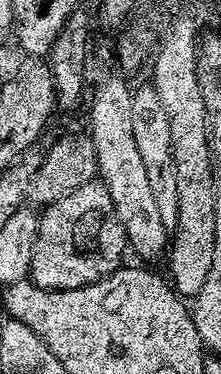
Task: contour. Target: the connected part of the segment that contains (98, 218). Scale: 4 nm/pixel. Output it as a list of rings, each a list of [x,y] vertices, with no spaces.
[[[48,206],[42,214],[40,233],[35,247],[31,277],[42,289],[79,290],[94,285],[122,268],[122,259],[128,247],[128,230],[112,210],[106,209],[56,209]]]

